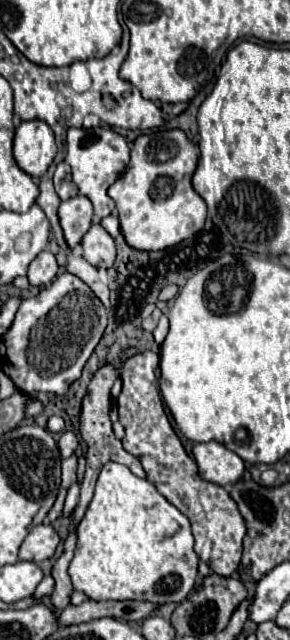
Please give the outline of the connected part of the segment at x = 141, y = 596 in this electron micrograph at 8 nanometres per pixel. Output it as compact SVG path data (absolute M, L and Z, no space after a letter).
M109 461L103 465L95 495L85 511L85 517L77 525L77 547L73 561L69 565L69 575L73 581L73 589L83 591L89 599L95 601L121 601L121 599L137 599L137 601L153 601L153 603L179 603L183 601L197 577L199 557L193 551L193 535L189 519L175 509L147 479L135 477L125 465Z

